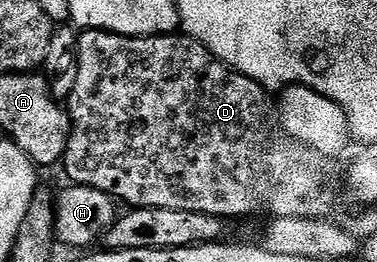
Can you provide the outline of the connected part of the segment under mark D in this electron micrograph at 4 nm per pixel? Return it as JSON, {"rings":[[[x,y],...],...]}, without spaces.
{"rings":[[[95,28],[83,31],[78,37],[78,69],[76,70],[76,87],[72,89],[72,94],[68,101],[68,111],[70,113],[70,137],[66,146],[66,152],[60,161],[61,167],[66,167],[67,181],[70,184],[79,184],[80,186],[92,186],[92,190],[104,190],[104,194],[113,196],[115,201],[121,202],[130,208],[163,208],[164,210],[188,210],[189,212],[199,212],[200,214],[208,214],[209,216],[221,216],[229,218],[229,216],[262,216],[261,218],[316,218],[321,220],[329,217],[333,213],[334,208],[338,205],[340,199],[340,189],[344,184],[344,176],[338,172],[337,159],[320,154],[316,150],[312,150],[308,146],[304,146],[300,142],[296,142],[282,128],[282,123],[278,117],[278,106],[275,97],[271,95],[267,89],[261,84],[255,82],[252,78],[248,78],[244,74],[240,74],[235,68],[230,68],[221,60],[214,59],[214,55],[202,45],[198,40],[193,40],[185,34],[167,34],[164,36],[121,36],[115,32],[101,32]]]}

